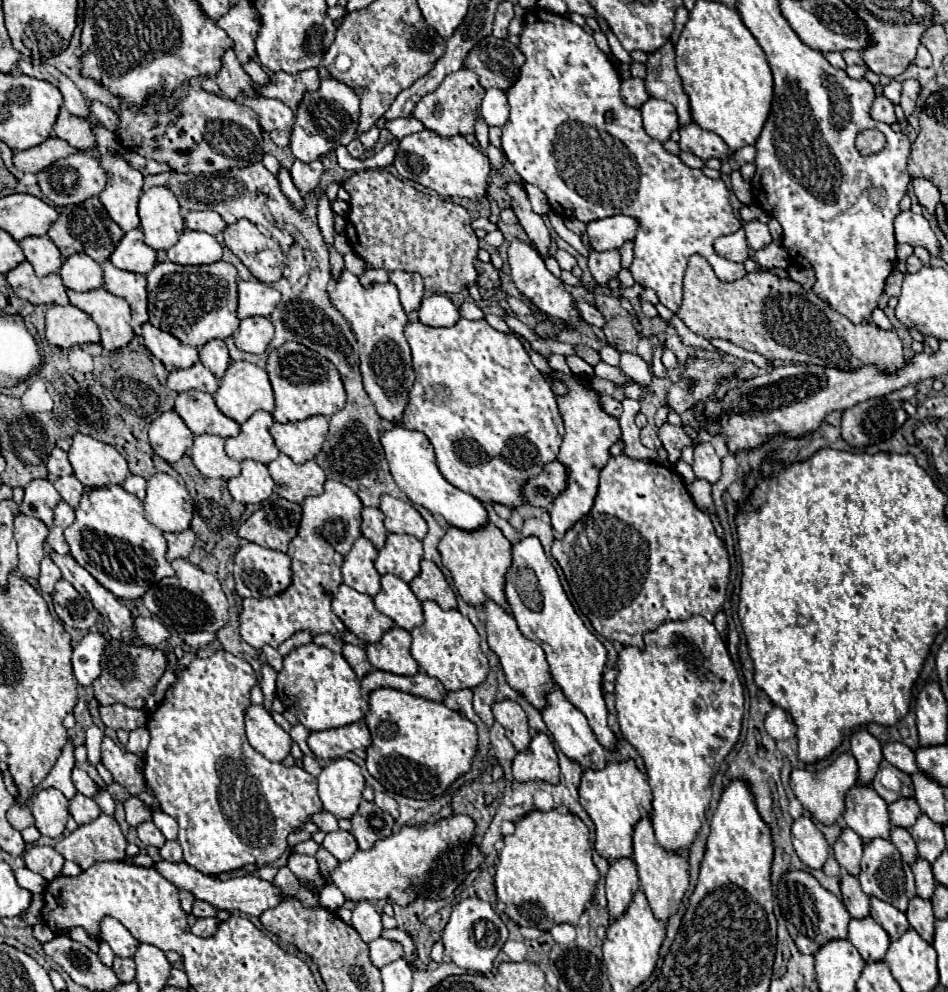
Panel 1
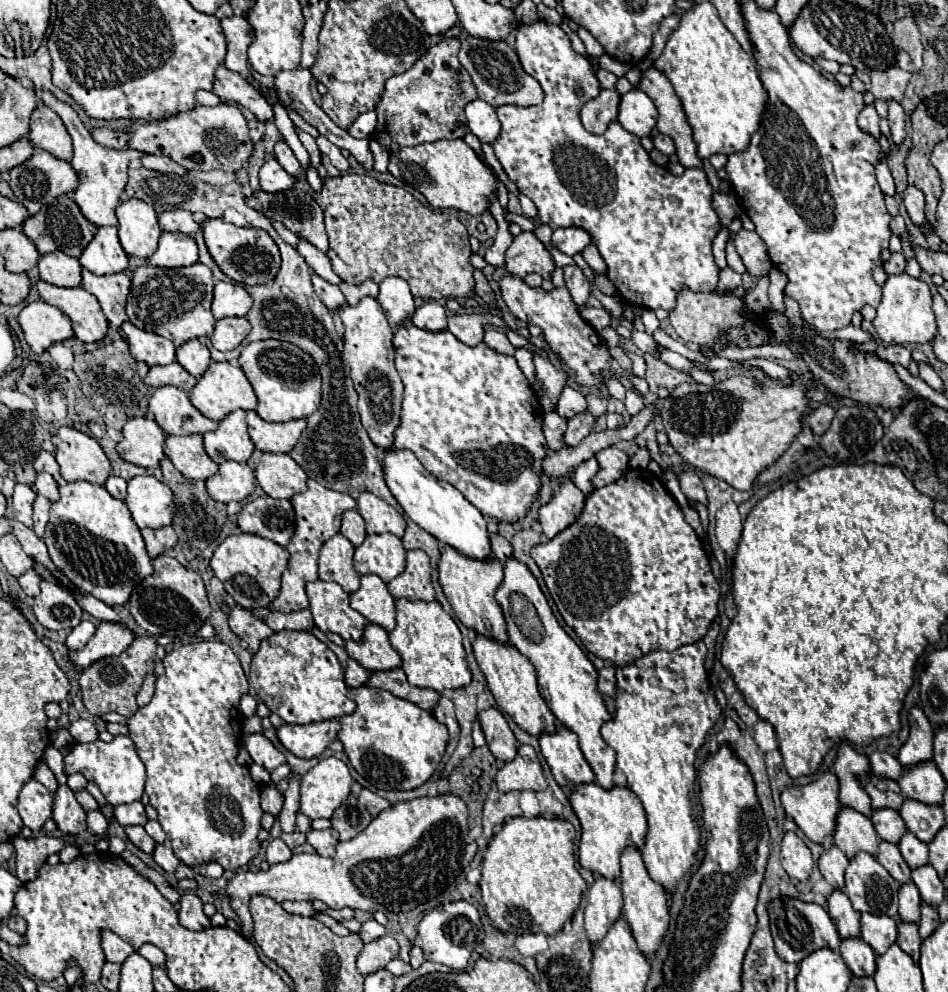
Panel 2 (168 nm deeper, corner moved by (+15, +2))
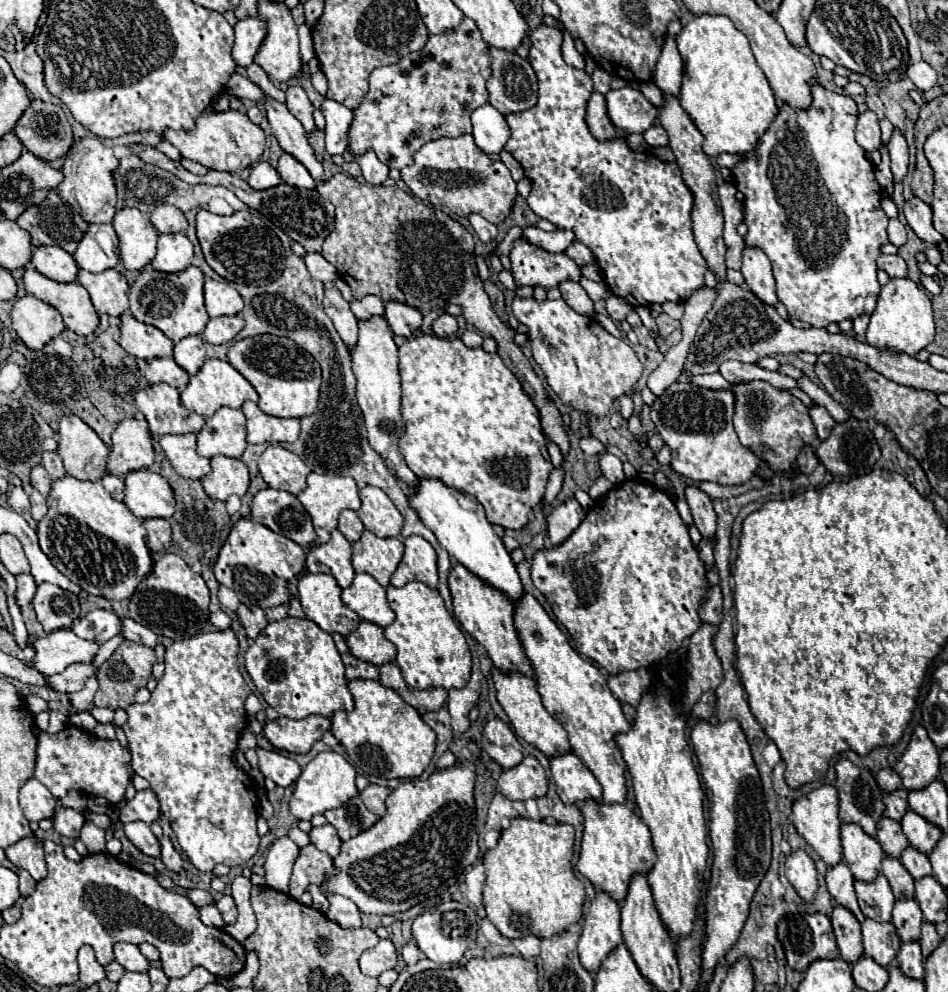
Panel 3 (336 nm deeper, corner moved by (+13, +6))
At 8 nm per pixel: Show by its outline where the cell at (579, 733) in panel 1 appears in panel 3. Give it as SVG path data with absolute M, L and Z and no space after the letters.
M571 750L551 758L551 774L553 774L553 782L557 784L557 794L565 804L579 804L587 798L601 800L601 784L591 774L591 770L581 762L581 758L577 754L573 754Z

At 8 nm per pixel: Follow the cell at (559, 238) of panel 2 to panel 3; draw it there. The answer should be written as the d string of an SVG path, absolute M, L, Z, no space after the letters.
M529 226L523 230L523 238L547 252L565 252L573 244L575 234L571 230L563 230L563 228L557 228L553 232L545 232L535 226Z

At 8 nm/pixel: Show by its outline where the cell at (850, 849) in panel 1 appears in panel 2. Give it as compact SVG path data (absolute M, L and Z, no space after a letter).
M831 846L829 850L825 850L821 854L821 858L819 858L819 870L821 870L823 878L833 888L843 888L845 886L843 874L845 874L847 866L849 866L849 860L847 860L847 856L837 846Z

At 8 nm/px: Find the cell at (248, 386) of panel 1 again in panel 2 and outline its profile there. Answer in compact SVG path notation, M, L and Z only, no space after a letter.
M211 362L205 374L199 378L195 388L189 394L191 404L209 420L223 420L229 412L241 408L241 410L255 410L257 408L257 396L253 392L253 386L249 384L247 376L237 364L231 362Z

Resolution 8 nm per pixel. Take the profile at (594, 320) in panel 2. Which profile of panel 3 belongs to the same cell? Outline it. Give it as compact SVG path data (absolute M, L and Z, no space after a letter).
M611 296L611 298L607 300L607 312L609 312L609 316L611 316L615 322L625 320L625 316L627 316L629 310L631 310L631 304L627 304L627 300L619 300L617 296Z

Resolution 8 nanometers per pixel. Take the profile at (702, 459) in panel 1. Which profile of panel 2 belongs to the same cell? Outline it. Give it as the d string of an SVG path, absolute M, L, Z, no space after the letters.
M685 470L685 472L679 476L679 484L681 484L681 490L683 490L683 494L687 496L689 502L707 504L705 490L703 490L703 482L699 480L699 476L697 476L695 470Z

